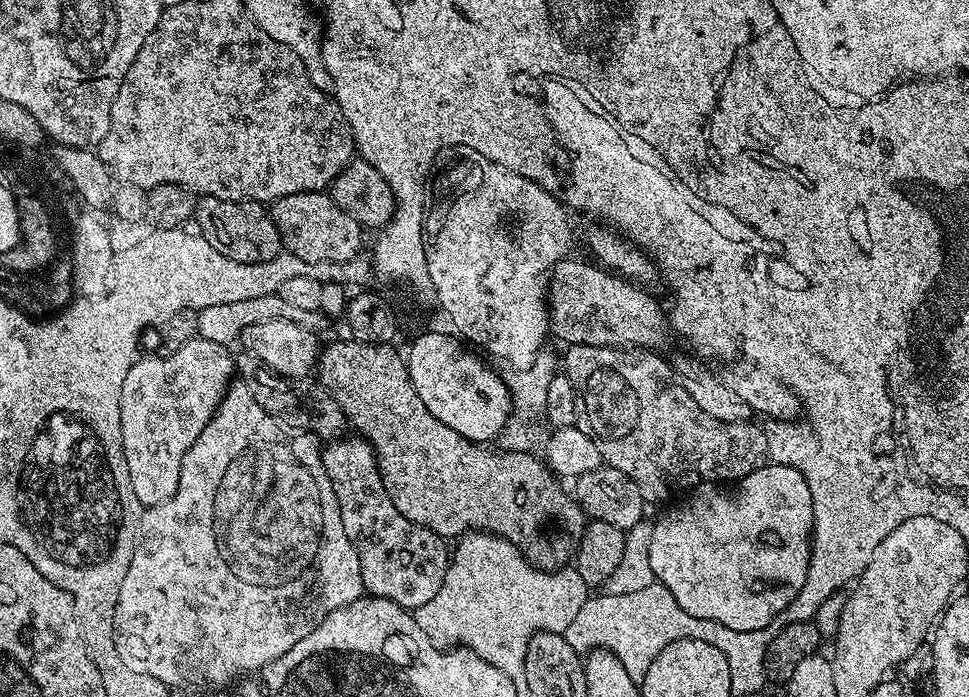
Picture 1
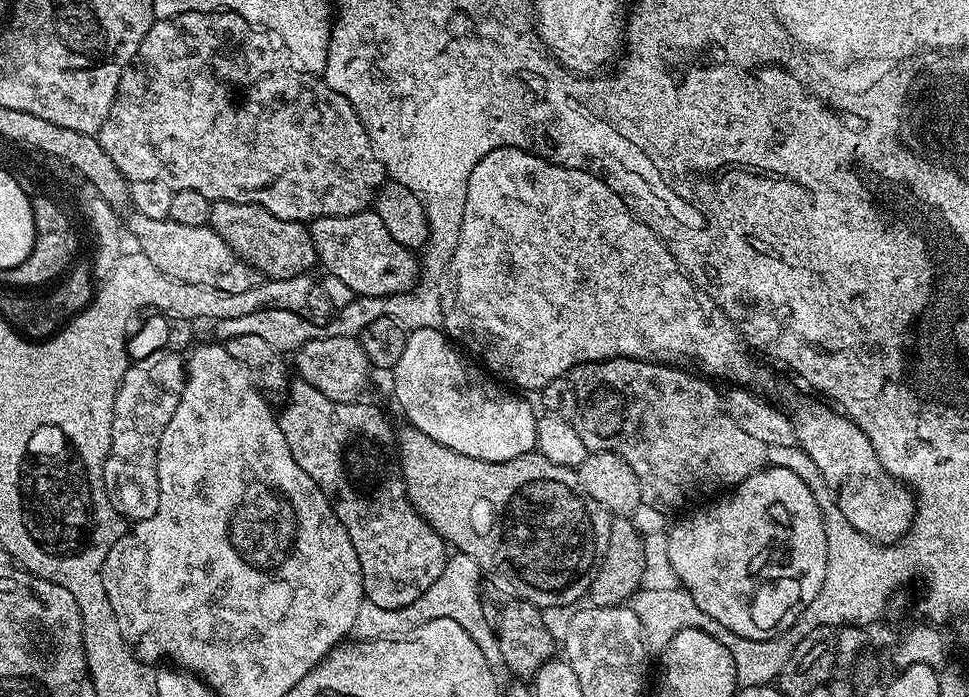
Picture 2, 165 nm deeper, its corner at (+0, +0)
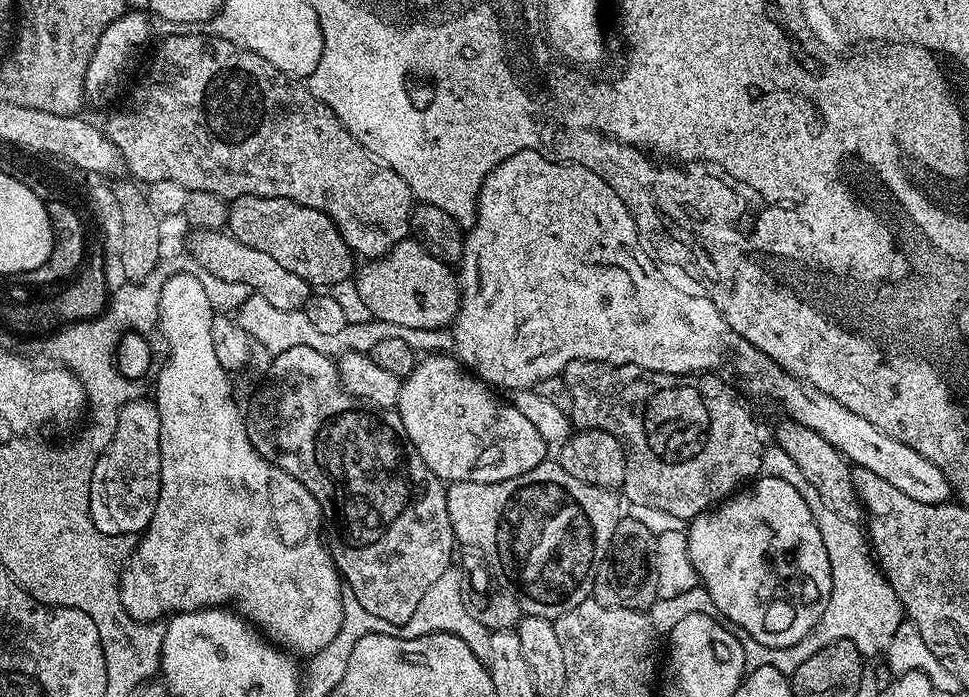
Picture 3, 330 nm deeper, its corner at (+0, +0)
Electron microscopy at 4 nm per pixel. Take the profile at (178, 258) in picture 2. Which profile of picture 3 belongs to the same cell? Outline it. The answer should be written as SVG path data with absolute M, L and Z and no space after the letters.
M197 229L190 234L188 248L197 259L196 262L201 271L206 271L216 278L225 279L226 282L242 282L243 285L250 286L254 289L255 295L266 298L266 302L270 302L270 306L275 306L278 310L301 311L308 303L309 296L313 295L312 285L298 278L298 274L286 270L263 250L254 250L254 246L246 246L238 242L227 231Z

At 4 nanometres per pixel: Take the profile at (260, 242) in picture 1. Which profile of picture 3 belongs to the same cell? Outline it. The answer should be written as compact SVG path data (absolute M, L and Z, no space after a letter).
M239 196L228 205L227 231L238 242L263 250L286 270L298 274L313 289L328 290L331 284L340 284L354 272L354 253L342 238L338 226L322 210L302 206L286 198Z

